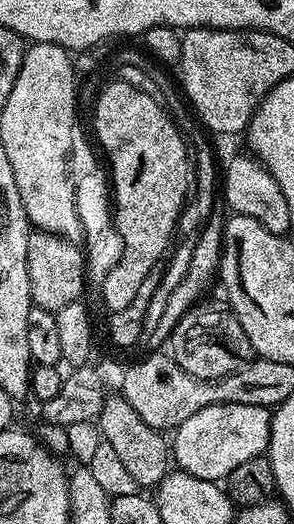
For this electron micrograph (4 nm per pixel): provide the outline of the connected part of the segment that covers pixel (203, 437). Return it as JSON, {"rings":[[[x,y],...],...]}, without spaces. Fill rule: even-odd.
{"rings":[[[214,404],[197,410],[190,418],[185,418],[173,432],[173,460],[182,471],[193,474],[202,480],[216,482],[226,481],[230,472],[237,470],[241,462],[248,458],[264,455],[267,451],[267,443],[271,437],[271,412],[261,406],[249,406],[248,404]]]}

